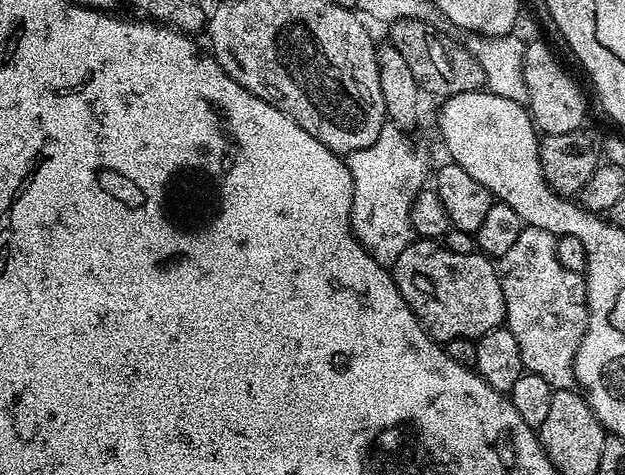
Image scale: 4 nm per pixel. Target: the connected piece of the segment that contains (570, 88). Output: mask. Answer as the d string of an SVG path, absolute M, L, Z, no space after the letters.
M545 39L534 40L523 50L523 74L528 88L528 111L539 133L568 134L577 132L586 120L586 100L582 88L566 73L566 68L554 57L555 49Z

